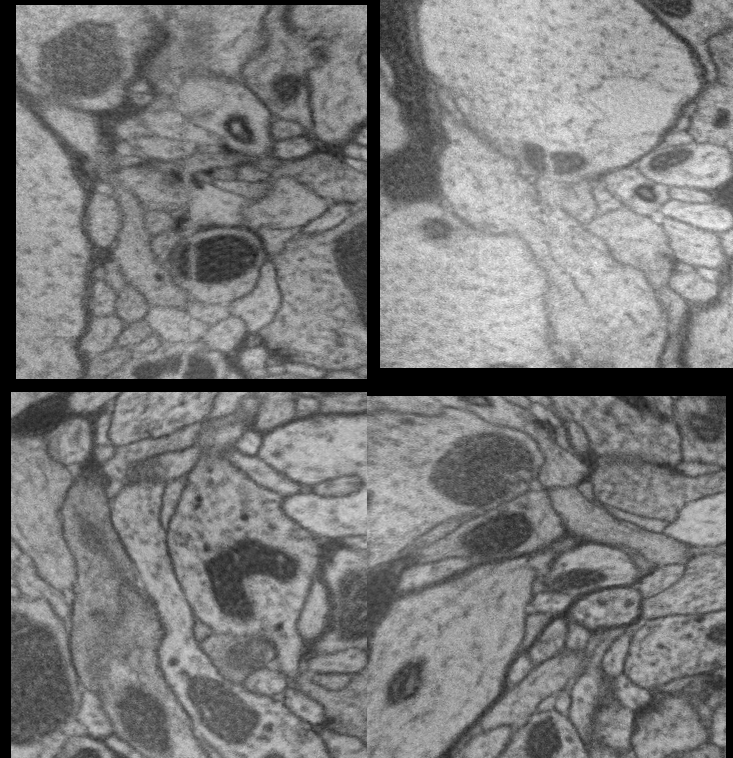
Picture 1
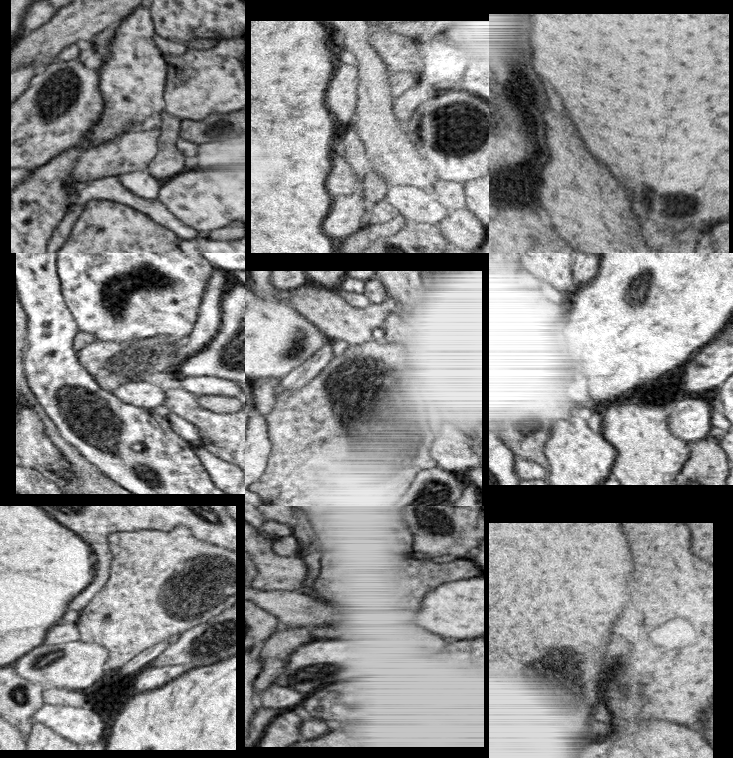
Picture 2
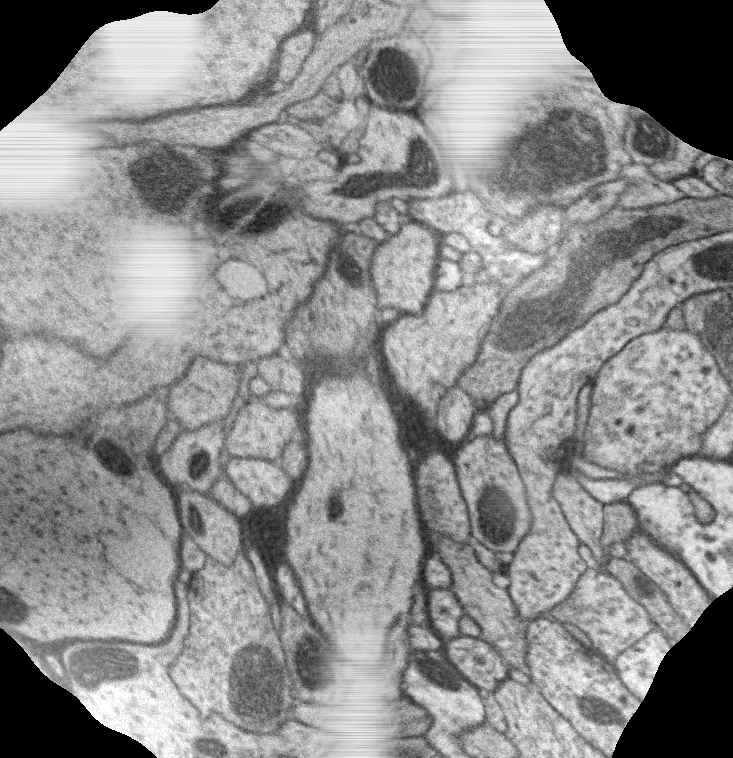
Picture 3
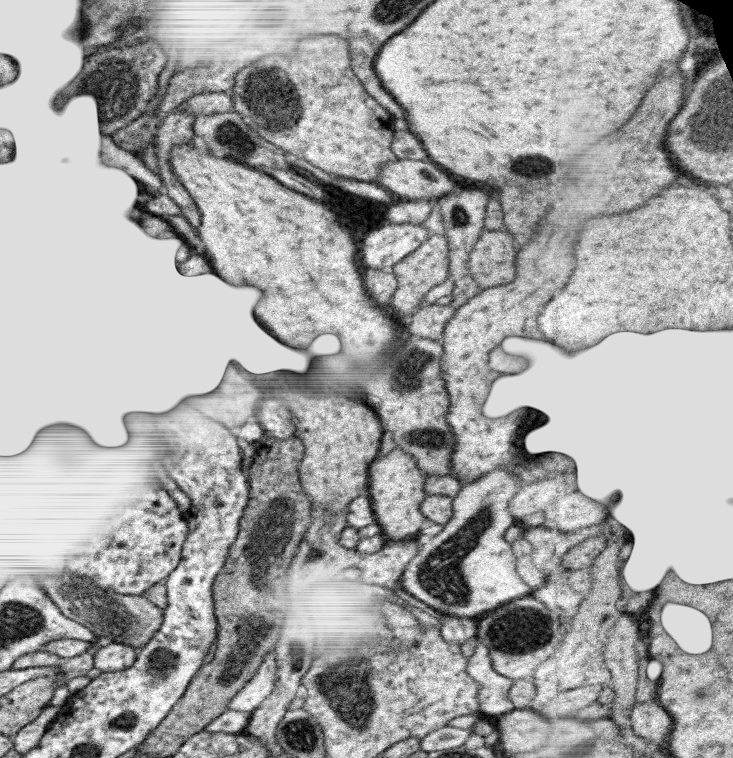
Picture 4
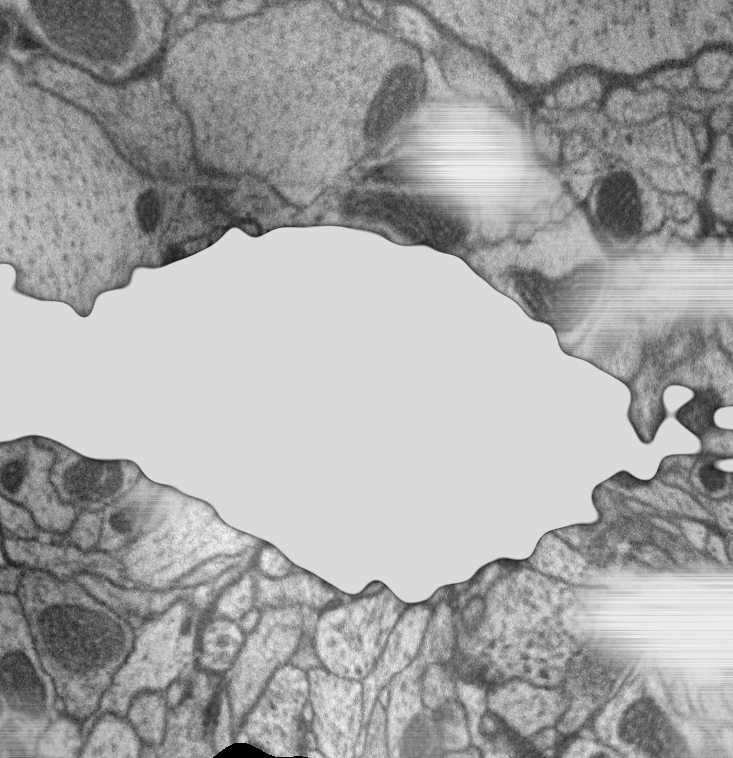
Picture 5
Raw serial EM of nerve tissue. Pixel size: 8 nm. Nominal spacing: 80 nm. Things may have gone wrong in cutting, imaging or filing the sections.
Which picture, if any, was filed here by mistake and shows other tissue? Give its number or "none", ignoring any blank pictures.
none

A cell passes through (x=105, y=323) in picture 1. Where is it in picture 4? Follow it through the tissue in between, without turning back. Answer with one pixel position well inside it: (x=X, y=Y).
(x=650, y=721)

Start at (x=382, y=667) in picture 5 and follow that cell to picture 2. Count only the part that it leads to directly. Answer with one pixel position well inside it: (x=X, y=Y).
(x=131, y=153)

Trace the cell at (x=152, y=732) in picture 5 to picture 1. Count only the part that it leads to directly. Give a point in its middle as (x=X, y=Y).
(x=593, y=523)

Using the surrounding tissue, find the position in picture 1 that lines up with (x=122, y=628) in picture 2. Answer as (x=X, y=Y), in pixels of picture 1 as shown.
(x=385, y=516)

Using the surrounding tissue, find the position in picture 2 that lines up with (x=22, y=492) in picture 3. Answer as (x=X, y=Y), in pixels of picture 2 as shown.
(x=635, y=102)

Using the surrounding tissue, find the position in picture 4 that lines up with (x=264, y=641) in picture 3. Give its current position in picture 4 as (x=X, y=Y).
(x=293, y=133)

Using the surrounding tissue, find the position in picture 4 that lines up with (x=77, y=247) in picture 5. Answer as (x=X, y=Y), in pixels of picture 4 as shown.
(x=499, y=84)

